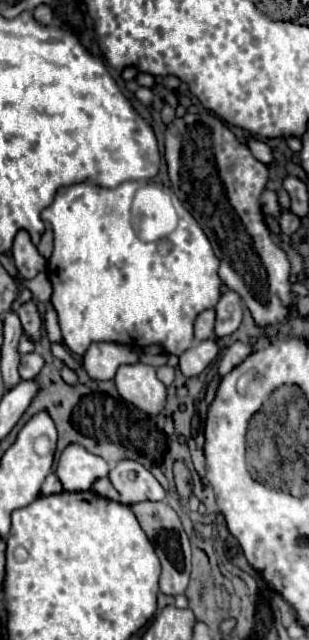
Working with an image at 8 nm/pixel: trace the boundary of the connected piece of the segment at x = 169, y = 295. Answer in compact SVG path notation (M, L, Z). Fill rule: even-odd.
M125 181L121 183L119 187L115 189L103 189L103 187L97 187L97 185L91 185L91 183L79 183L79 185L69 185L69 187L61 187L59 193L55 195L55 201L51 207L47 207L41 217L43 221L47 221L51 227L53 227L53 233L55 233L55 249L53 249L53 255L49 259L49 267L47 267L47 275L49 275L49 281L53 283L53 297L51 297L51 303L55 305L57 309L57 315L59 315L59 325L61 325L61 331L63 331L63 339L65 339L65 345L75 353L75 355L83 355L87 345L91 345L93 341L115 341L115 343L123 343L123 345L131 345L135 349L143 349L147 345L163 345L167 349L167 353L171 355L181 355L183 351L187 351L191 345L193 345L193 321L195 317L203 311L203 309L211 309L215 307L215 303L219 301L221 297L221 279L217 275L219 271L219 259L215 257L213 253L213 247L207 239L207 235L203 233L203 229L199 227L199 223L193 219L193 215L179 203L175 201L175 207L177 207L177 213L179 213L179 225L177 229L163 241L153 241L153 243L145 243L137 237L135 229L133 229L133 221L131 221L131 201L133 201L133 195L135 191L141 187L139 181Z

